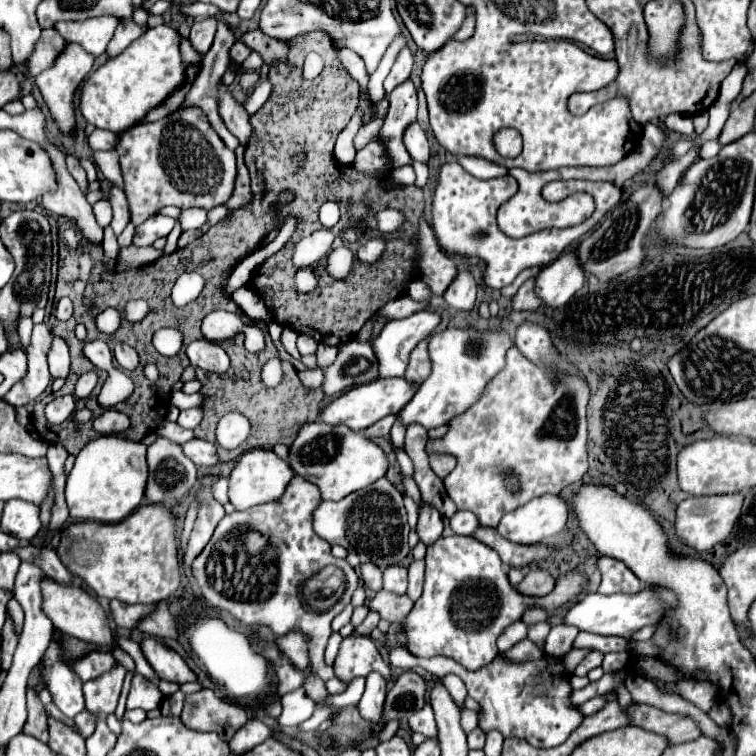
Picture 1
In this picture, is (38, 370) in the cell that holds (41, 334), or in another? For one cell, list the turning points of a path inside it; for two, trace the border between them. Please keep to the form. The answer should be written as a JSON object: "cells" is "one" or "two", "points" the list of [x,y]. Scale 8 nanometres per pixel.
{"cells":"one","points":[[38,352]]}

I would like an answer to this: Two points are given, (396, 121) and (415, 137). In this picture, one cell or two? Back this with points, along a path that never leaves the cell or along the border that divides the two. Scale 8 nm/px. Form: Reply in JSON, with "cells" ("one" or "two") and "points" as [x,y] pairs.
{"cells":"two","points":[[414,161],[403,143],[403,138],[404,132],[408,130],[408,126],[416,120]]}

